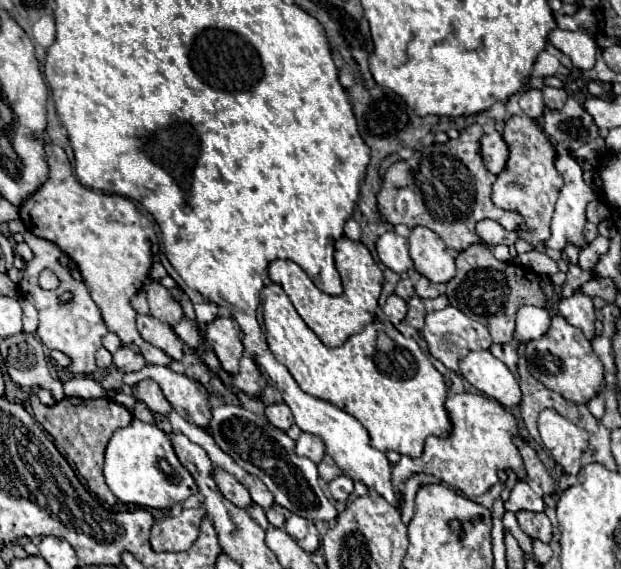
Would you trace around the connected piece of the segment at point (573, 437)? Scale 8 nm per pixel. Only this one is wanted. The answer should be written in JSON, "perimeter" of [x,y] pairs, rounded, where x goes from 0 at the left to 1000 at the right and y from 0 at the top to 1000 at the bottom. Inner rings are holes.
{"perimeter":[[[889,719],[870,726],[866,754],[876,786],[889,796],[908,831],[931,835],[934,803],[947,786],[947,761]]]}

